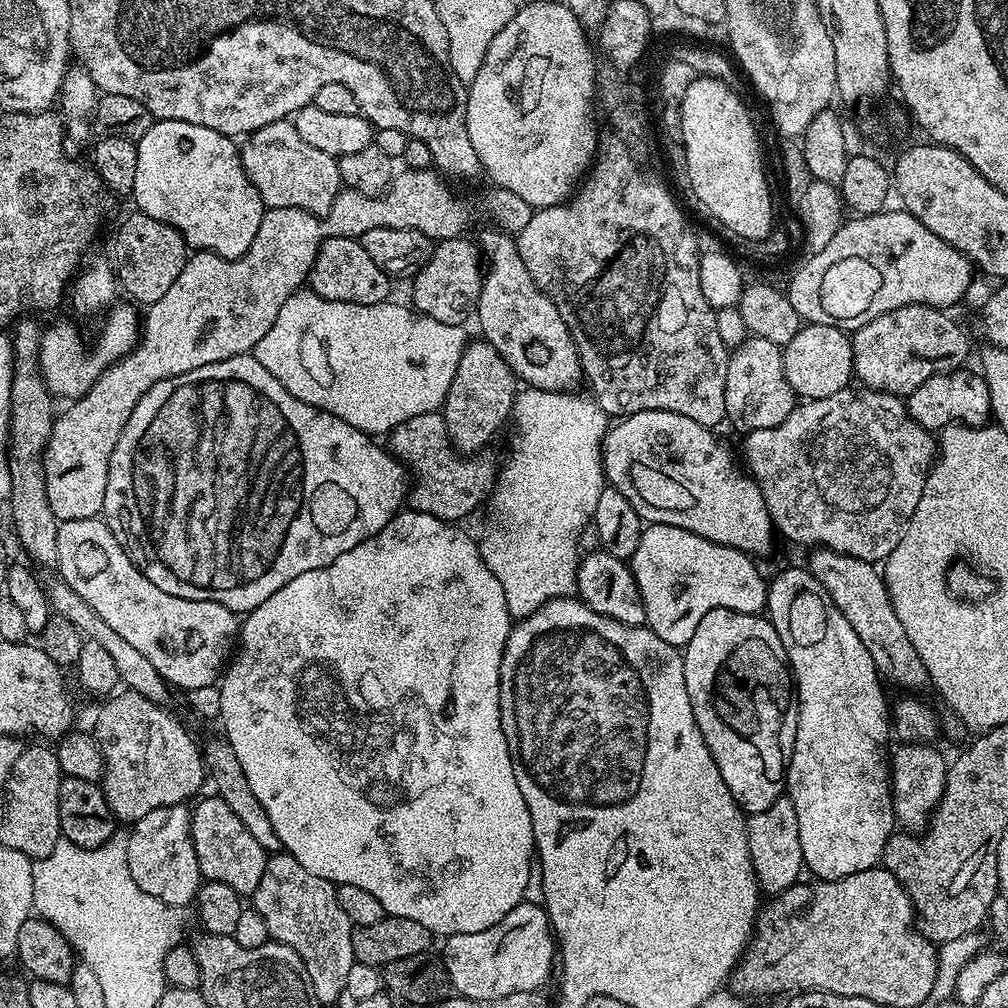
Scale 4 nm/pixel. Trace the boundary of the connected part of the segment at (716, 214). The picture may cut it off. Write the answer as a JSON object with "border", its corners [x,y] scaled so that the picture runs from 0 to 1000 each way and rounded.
{"border":[[[695,74],[677,97],[674,138],[679,144],[680,161],[689,197],[718,226],[723,226],[735,239],[760,236],[767,228],[766,194],[758,176],[758,155],[754,152],[754,135],[742,107],[729,95],[725,86],[706,76]]]}

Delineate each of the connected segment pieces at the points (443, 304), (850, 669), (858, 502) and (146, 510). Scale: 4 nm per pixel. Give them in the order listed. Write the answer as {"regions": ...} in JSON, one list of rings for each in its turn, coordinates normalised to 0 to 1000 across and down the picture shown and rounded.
{"regions":[[[[464,236],[436,239],[429,247],[429,254],[419,264],[412,274],[408,275],[409,299],[408,305],[418,313],[431,315],[431,319],[442,319],[443,321],[463,322],[463,317],[471,311],[472,301],[478,288],[481,267],[478,265],[478,251],[471,241]]],[[[801,563],[782,563],[779,567],[772,568],[770,572],[765,572],[762,580],[760,611],[766,616],[768,625],[772,625],[772,633],[776,633],[776,641],[782,650],[782,659],[786,662],[790,696],[794,700],[788,744],[782,761],[780,789],[784,796],[788,796],[788,809],[792,811],[792,831],[796,835],[798,861],[801,864],[806,864],[805,868],[811,873],[838,873],[843,867],[863,863],[876,854],[879,835],[890,820],[889,807],[885,804],[883,789],[883,741],[881,742],[883,710],[881,714],[881,694],[877,691],[876,683],[878,680],[875,678],[873,668],[869,666],[867,653],[863,653],[863,645],[859,645],[859,641],[855,641],[855,633],[851,633],[851,629],[847,629],[847,621],[843,621],[843,617],[839,617],[839,609],[835,609],[835,605],[831,605],[831,601],[827,601],[827,593],[823,593],[823,589],[815,581],[815,577],[812,577],[812,573],[808,573]]],[[[844,384],[836,385],[831,391],[823,391],[823,395],[814,397],[798,397],[791,400],[790,405],[772,423],[764,423],[760,427],[748,427],[737,434],[738,456],[741,467],[750,481],[756,486],[756,494],[762,503],[769,527],[774,528],[782,536],[790,540],[806,540],[810,544],[822,544],[831,550],[843,550],[852,556],[876,558],[881,551],[897,535],[897,527],[901,525],[903,514],[911,502],[911,494],[915,494],[915,486],[919,482],[919,474],[931,451],[931,437],[922,426],[915,424],[901,409],[901,402],[894,394],[885,393],[882,389],[852,387],[845,389]]],[[[243,351],[224,355],[220,359],[208,359],[208,363],[196,363],[196,367],[188,367],[185,371],[165,375],[161,379],[149,383],[149,387],[145,387],[145,391],[141,391],[137,403],[133,403],[133,411],[129,411],[129,419],[125,419],[125,423],[121,427],[121,435],[117,435],[117,442],[113,442],[113,450],[109,450],[109,466],[105,474],[105,498],[101,515],[113,530],[113,534],[117,534],[117,538],[123,543],[125,550],[135,559],[137,565],[141,569],[145,569],[145,573],[149,573],[149,577],[153,577],[153,581],[157,581],[157,585],[165,585],[165,589],[173,589],[177,593],[216,597],[227,603],[229,607],[245,609],[251,607],[256,601],[260,601],[260,597],[264,597],[264,593],[268,593],[268,589],[272,589],[272,585],[280,585],[280,581],[284,581],[284,577],[288,577],[288,573],[296,573],[296,569],[304,569],[304,565],[315,565],[319,562],[331,558],[331,554],[335,554],[335,550],[343,550],[343,546],[351,546],[351,542],[355,542],[355,538],[375,530],[379,526],[379,522],[383,522],[390,516],[393,509],[398,507],[407,483],[406,473],[403,471],[401,461],[389,451],[388,447],[380,439],[377,439],[378,441],[373,439],[377,438],[374,438],[365,430],[347,423],[347,419],[339,419],[339,415],[331,415],[331,411],[321,409],[318,405],[313,405],[292,395],[292,391],[288,391],[284,387],[284,383],[280,383],[280,379],[276,379],[276,375],[272,375],[272,371],[268,371],[268,367],[264,367],[264,363],[260,363],[260,359],[254,357],[253,352]]]]}

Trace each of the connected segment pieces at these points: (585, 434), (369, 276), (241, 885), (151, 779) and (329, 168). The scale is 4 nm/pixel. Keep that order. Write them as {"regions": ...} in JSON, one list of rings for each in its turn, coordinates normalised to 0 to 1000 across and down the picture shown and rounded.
{"regions":[[[[521,384],[512,394],[512,402],[508,405],[507,416],[512,417],[512,434],[508,437],[508,445],[504,448],[504,457],[499,457],[495,465],[492,480],[488,483],[486,501],[488,500],[488,529],[476,540],[476,549],[490,573],[498,577],[498,589],[502,589],[502,601],[504,607],[510,613],[519,613],[530,609],[542,597],[553,593],[567,593],[572,590],[571,586],[571,564],[575,563],[577,547],[575,548],[575,531],[579,523],[587,520],[589,502],[593,502],[593,493],[601,483],[599,468],[599,435],[605,426],[605,414],[591,402],[586,392],[574,393],[574,388],[566,389],[543,389],[537,385]]],[[[332,234],[315,248],[315,256],[310,265],[310,271],[306,273],[305,281],[309,289],[331,300],[379,302],[386,297],[385,289],[388,288],[390,279],[385,271],[368,258],[367,252],[359,248],[356,237]]],[[[204,790],[195,793],[194,803],[191,801],[188,806],[192,847],[196,847],[198,868],[203,874],[211,873],[228,879],[228,883],[232,883],[240,891],[249,890],[264,863],[267,846],[256,839],[255,833],[248,828],[248,823],[240,819],[240,812],[235,812],[232,804],[228,804],[228,800],[224,800],[218,790]]],[[[119,685],[110,692],[104,693],[95,710],[93,733],[103,749],[101,781],[108,804],[114,813],[130,819],[136,817],[149,804],[165,800],[183,798],[199,789],[198,781],[204,778],[204,759],[199,739],[179,719],[178,714],[166,706],[162,698],[154,698],[141,688]]],[[[289,118],[268,121],[249,132],[238,147],[238,160],[252,188],[256,188],[263,207],[299,206],[312,214],[320,214],[327,208],[327,204],[331,204],[331,196],[337,191],[339,186],[334,156],[322,153],[319,149],[312,149],[312,145],[307,145],[296,134],[294,124]]]]}

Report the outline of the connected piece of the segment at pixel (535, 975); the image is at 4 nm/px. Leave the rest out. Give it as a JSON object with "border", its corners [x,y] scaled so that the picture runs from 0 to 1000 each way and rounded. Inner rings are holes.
{"border":[[[517,895],[486,923],[474,927],[450,927],[439,934],[438,951],[445,966],[447,983],[453,988],[481,994],[502,990],[514,983],[539,981],[553,951],[554,937],[550,932],[544,906],[534,897]]]}

